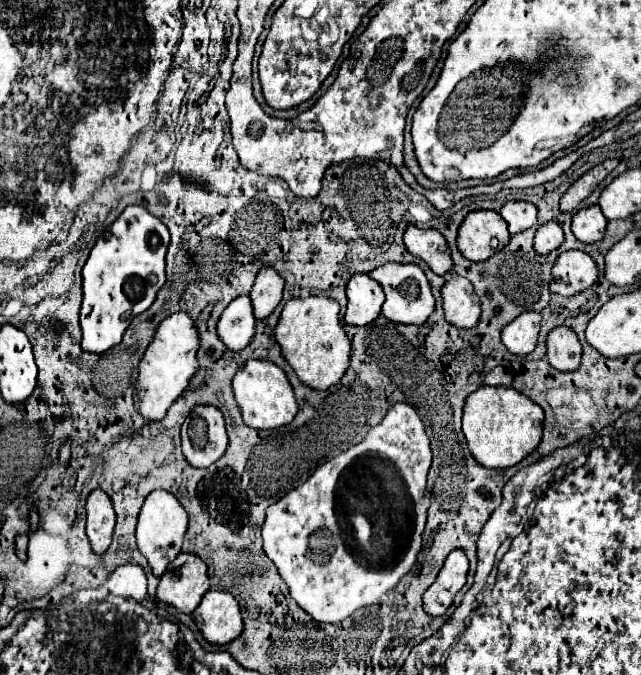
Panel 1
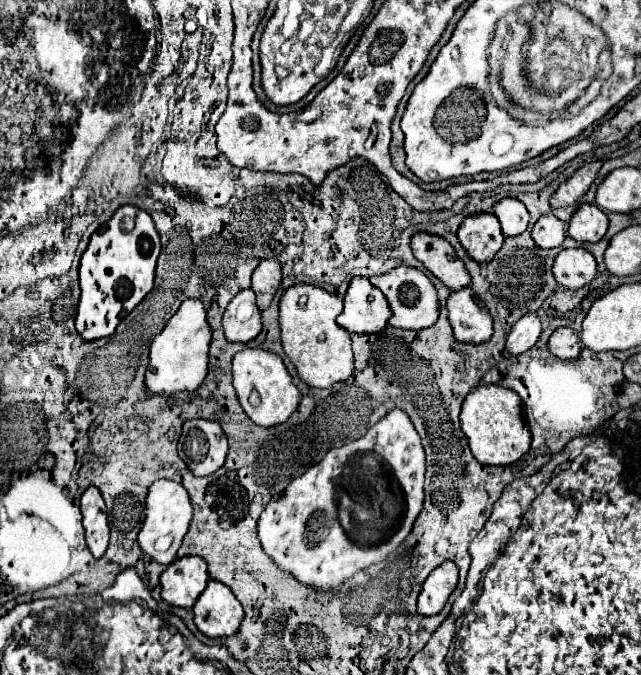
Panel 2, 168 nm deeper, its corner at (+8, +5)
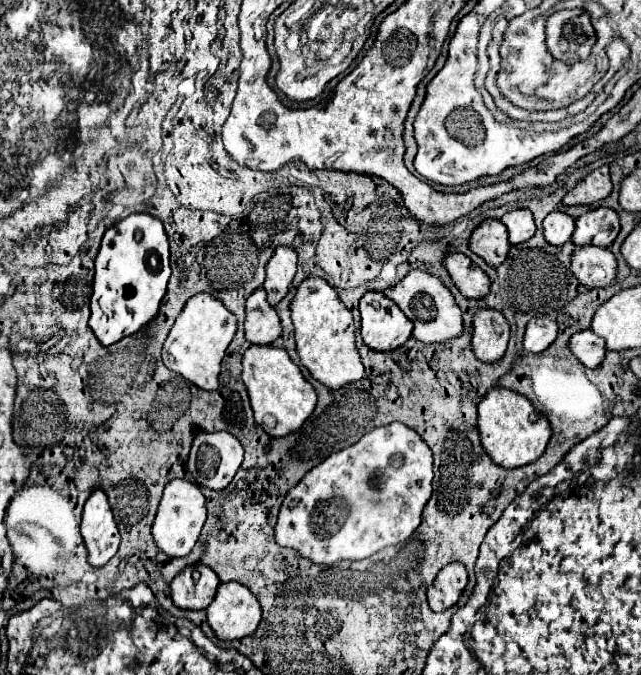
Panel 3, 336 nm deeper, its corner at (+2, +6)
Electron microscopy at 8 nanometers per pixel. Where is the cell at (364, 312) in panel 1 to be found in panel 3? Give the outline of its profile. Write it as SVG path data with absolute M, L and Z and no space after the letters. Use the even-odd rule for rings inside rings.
M365 293L361 303L361 337L373 351L393 351L401 347L413 331L413 323L383 293Z

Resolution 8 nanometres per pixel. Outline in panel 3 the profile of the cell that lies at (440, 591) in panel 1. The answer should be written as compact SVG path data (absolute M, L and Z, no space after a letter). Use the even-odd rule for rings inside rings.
M451 563L435 577L435 583L427 591L429 607L433 611L445 611L453 607L467 587L469 575L463 563Z

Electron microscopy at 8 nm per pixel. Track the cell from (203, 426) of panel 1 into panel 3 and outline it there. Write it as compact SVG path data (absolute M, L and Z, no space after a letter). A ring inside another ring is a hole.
M199 431L189 453L187 469L195 483L213 491L223 491L243 463L243 447L227 431Z

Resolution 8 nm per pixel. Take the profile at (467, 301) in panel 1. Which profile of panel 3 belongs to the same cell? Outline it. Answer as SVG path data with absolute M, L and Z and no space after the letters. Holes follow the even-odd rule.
M481 309L473 319L473 353L483 363L495 363L505 355L509 343L509 323L495 309Z

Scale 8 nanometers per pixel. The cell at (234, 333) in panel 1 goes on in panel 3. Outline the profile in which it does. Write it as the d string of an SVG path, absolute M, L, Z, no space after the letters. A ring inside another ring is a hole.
M259 287L247 299L247 317L245 317L245 339L255 345L269 345L283 333L281 319L273 305L267 303L265 289Z

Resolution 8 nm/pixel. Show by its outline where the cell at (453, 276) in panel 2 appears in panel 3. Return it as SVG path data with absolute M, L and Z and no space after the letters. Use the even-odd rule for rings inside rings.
M453 253L445 257L445 269L449 271L451 279L455 281L457 289L467 299L483 299L491 291L489 277L473 265L473 261L463 253Z

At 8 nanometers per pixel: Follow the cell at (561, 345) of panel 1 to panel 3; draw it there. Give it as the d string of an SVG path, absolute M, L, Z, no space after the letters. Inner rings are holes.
M591 329L579 331L577 335L573 335L569 341L569 347L571 347L573 355L589 369L599 367L607 353L603 339L599 335L595 335Z

